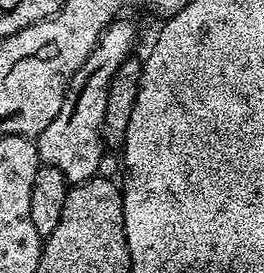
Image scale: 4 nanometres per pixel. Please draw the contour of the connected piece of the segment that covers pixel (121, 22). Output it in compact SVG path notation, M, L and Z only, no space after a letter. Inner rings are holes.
M125 19L114 20L97 39L95 50L71 78L63 106L59 106L59 114L55 114L47 130L35 138L40 163L55 166L55 170L59 170L59 174L63 174L70 185L82 184L97 175L103 155L101 127L103 110L107 110L109 83L111 78L115 78L115 70L119 70L119 66L123 66L123 62L134 55L133 43L137 40L136 26Z

